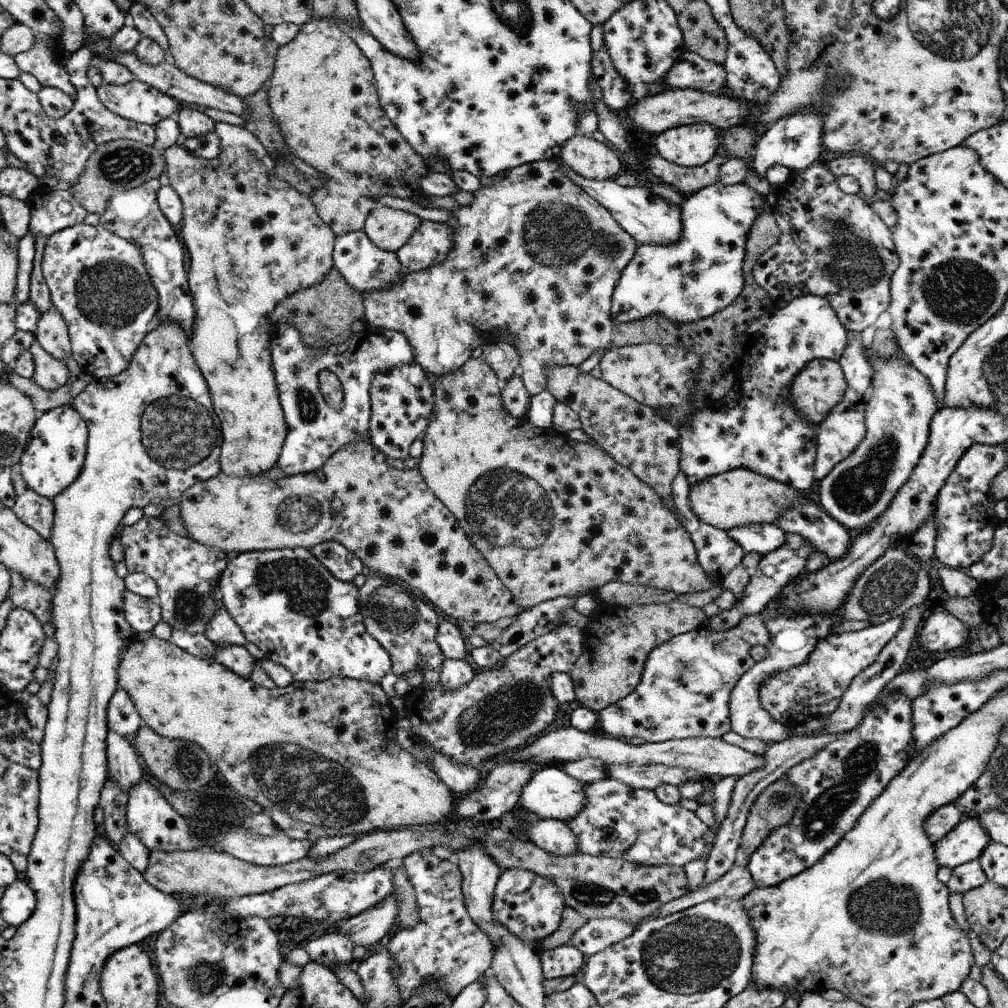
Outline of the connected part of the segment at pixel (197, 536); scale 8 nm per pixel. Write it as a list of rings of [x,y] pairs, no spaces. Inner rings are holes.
[[[366,436],[366,440],[360,440],[356,444],[344,444],[337,452],[333,453],[333,456],[326,460],[324,467],[320,470],[304,473],[300,475],[286,475],[285,478],[279,480],[270,480],[262,476],[249,476],[249,477],[231,477],[224,474],[222,471],[218,472],[218,475],[213,476],[204,482],[198,482],[195,486],[192,486],[185,494],[182,494],[182,499],[178,502],[180,506],[180,518],[182,518],[182,526],[188,532],[192,540],[198,540],[198,544],[206,546],[206,548],[219,548],[220,550],[232,552],[235,550],[239,553],[245,553],[248,551],[263,551],[266,549],[285,549],[285,548],[307,548],[310,549],[318,544],[326,541],[336,541],[338,544],[344,545],[350,552],[354,552],[358,558],[362,561],[362,564],[366,568],[370,568],[372,572],[385,576],[389,581],[395,582],[395,580],[402,580],[407,582],[414,590],[418,588],[424,598],[428,598],[431,604],[444,612],[448,618],[451,618],[456,623],[466,621],[469,623],[492,623],[498,619],[507,617],[512,619],[518,616],[522,612],[522,606],[514,600],[514,596],[498,575],[492,570],[492,567],[486,562],[486,559],[474,548],[468,535],[462,530],[456,517],[432,494],[432,491],[426,486],[423,476],[418,469],[400,469],[394,468],[386,462],[386,457],[380,450],[376,449],[376,446],[372,444],[369,436]],[[332,500],[340,500],[342,502],[342,510],[336,512],[332,509]]]

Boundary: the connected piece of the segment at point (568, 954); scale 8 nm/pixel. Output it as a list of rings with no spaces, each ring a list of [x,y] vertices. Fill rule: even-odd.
[[[574,945],[540,951],[539,958],[545,979],[576,976],[582,971],[584,955]]]

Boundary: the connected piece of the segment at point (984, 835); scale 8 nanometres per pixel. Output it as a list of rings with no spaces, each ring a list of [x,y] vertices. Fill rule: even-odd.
[[[967,815],[954,830],[934,844],[934,856],[940,868],[956,868],[977,859],[988,844],[988,832],[980,826],[980,818]]]

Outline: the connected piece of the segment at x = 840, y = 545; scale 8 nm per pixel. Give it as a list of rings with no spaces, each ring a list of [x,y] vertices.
[[[805,498],[802,502],[796,502],[792,508],[784,510],[776,525],[785,532],[802,536],[814,550],[826,554],[831,561],[846,556],[852,546],[853,534],[816,503]]]

